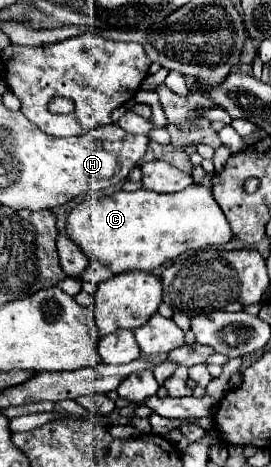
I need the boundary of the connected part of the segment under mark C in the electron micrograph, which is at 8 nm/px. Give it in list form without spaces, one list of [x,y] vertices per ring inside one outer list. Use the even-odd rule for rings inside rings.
[[[197,183],[189,185],[179,193],[169,193],[169,195],[137,189],[131,193],[117,191],[101,199],[93,199],[93,197],[85,199],[81,205],[77,205],[71,211],[65,231],[87,253],[89,259],[107,265],[115,275],[125,271],[153,271],[183,253],[196,252],[207,245],[223,245],[233,239],[233,231],[221,207],[215,203],[211,191],[205,185],[197,185]]]

